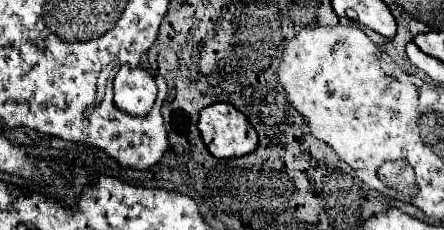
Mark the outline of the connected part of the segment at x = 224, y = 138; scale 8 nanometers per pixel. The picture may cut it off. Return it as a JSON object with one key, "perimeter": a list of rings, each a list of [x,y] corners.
{"perimeter":[[[216,102],[200,112],[198,122],[204,144],[216,158],[234,158],[258,148],[258,132],[248,116],[230,102]]]}

